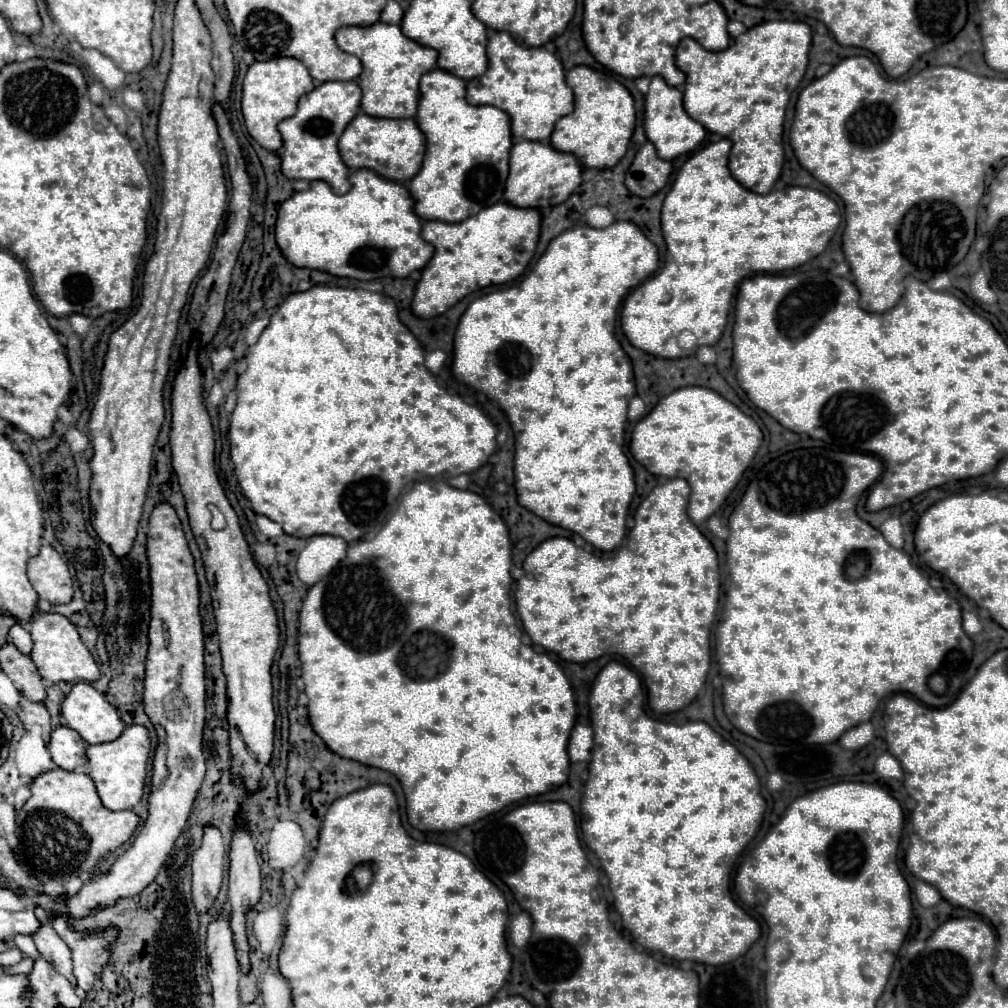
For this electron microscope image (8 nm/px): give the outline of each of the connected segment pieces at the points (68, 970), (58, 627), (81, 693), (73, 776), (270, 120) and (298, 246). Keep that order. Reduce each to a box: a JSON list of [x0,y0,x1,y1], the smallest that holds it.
[[32,906,76,986],[30,614,100,684],[62,682,124,744],[16,768,138,882],[242,58,314,152],[276,170,434,280]]

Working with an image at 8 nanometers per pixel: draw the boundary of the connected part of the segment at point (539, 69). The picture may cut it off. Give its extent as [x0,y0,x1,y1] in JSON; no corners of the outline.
[466,32,574,142]

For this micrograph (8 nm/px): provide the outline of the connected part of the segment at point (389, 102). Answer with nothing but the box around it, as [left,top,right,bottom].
[336,22,438,118]

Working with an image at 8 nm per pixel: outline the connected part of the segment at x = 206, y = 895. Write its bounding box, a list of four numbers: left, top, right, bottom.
[192,826,224,912]

